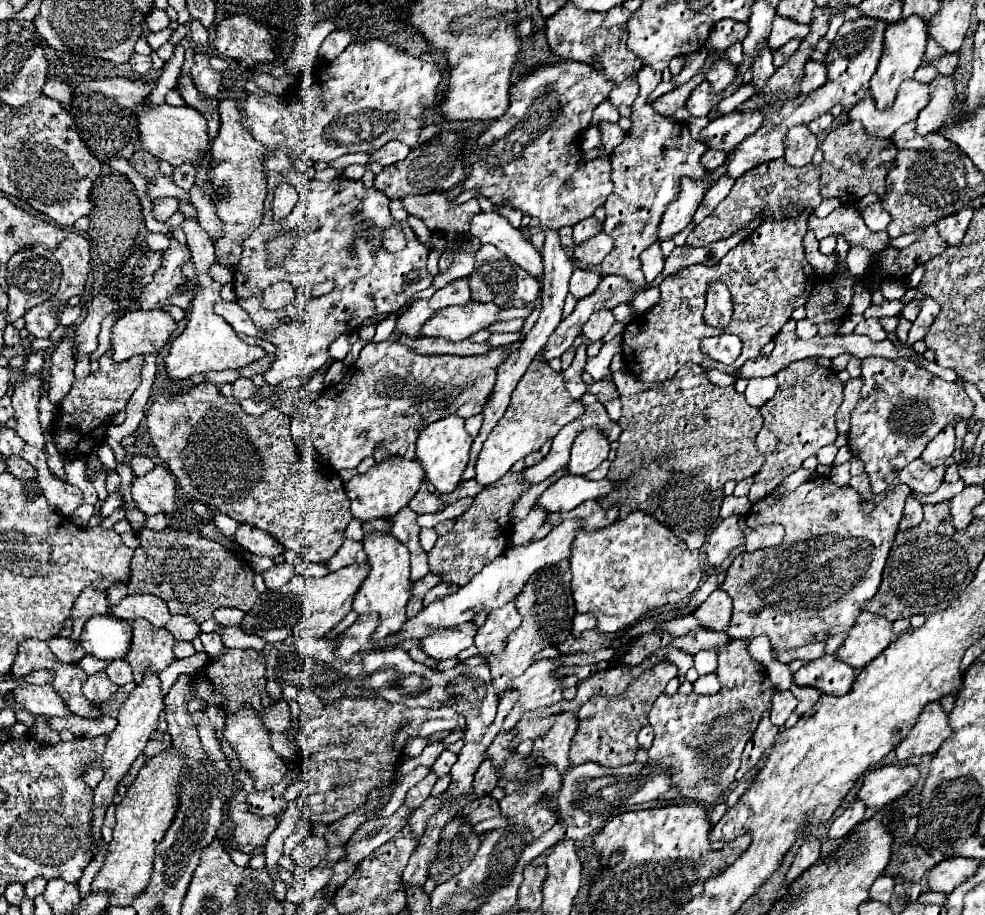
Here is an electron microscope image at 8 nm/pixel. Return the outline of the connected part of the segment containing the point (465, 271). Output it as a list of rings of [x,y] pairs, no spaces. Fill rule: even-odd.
[[[457,246],[451,252],[453,252],[453,262],[451,262],[449,270],[443,274],[437,274],[433,278],[431,286],[445,286],[453,278],[465,278],[473,272],[473,264],[475,264],[475,252],[473,250],[463,250],[461,246]]]

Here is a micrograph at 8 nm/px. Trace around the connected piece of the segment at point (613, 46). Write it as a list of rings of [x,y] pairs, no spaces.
[[[567,2],[557,14],[547,18],[547,42],[549,48],[567,60],[585,62],[585,64],[599,64],[603,70],[607,70],[607,78],[613,82],[623,82],[629,76],[635,76],[639,72],[637,58],[633,52],[627,50],[627,30],[625,22],[629,20],[631,12],[623,6],[615,6],[607,12],[589,12],[579,10],[571,2]]]

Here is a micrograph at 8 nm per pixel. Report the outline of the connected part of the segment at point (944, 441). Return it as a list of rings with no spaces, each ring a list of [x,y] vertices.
[[[947,426],[935,440],[927,444],[927,448],[921,454],[921,460],[927,462],[927,466],[939,466],[945,464],[945,460],[955,450],[955,430],[953,426]]]

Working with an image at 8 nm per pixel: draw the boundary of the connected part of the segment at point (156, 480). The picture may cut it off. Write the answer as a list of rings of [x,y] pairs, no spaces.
[[[155,466],[145,476],[135,478],[131,486],[131,496],[137,502],[139,510],[147,516],[165,514],[167,518],[171,518],[179,516],[185,508],[185,502],[177,492],[175,476],[163,466]]]

